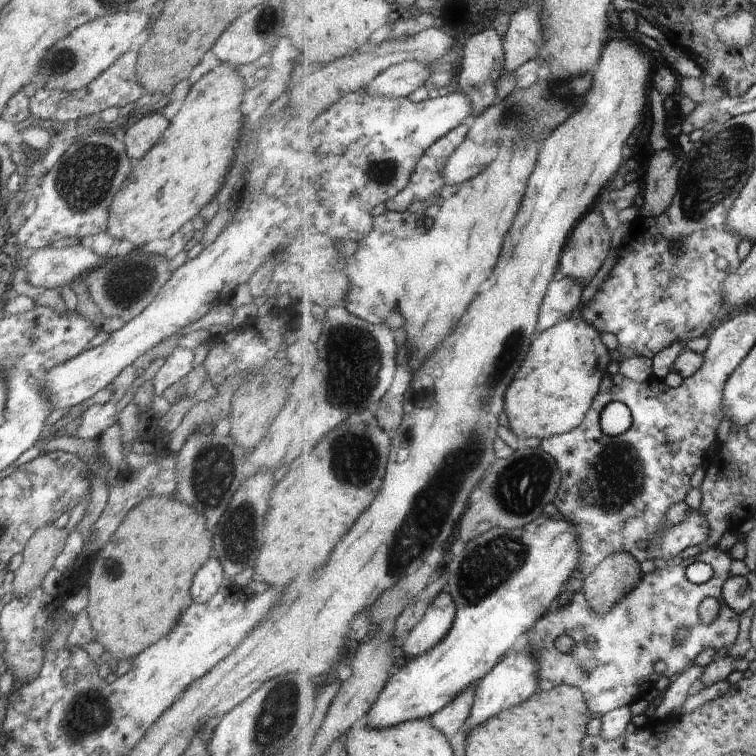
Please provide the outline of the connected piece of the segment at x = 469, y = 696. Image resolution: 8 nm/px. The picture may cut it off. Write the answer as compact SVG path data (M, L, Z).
M470 686L464 694L460 694L452 704L437 712L433 717L433 723L438 730L444 732L444 736L452 742L454 736L464 728L466 720L472 714L474 698L477 695L477 686Z

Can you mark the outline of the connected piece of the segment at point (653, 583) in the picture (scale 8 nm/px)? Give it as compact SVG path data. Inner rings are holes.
M714 547L688 558L678 566L666 565L660 570L646 573L640 586L612 614L596 612L588 604L583 590L573 593L570 604L566 606L562 606L562 600L558 597L553 604L554 610L540 618L534 630L520 636L504 657L529 645L534 651L536 662L540 664L541 692L562 685L577 686L585 692L590 710L596 716L629 707L649 690L656 690L656 684L664 676L672 680L674 676L692 668L703 651L712 649L721 653L738 642L742 615L724 598L725 584L733 577L730 572L732 562L734 559L730 552ZM698 560L714 567L716 576L710 582L694 584L688 578L686 570ZM711 596L720 600L722 610L718 620L708 624L704 622L700 609L704 600ZM680 628L690 630L684 642L676 638L676 632ZM562 635L570 636L576 642L570 652L560 652L556 648L556 640ZM592 640L595 640L596 646L592 646Z

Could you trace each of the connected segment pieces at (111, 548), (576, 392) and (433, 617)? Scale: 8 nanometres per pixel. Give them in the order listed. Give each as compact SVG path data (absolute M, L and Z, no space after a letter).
M176 495L171 498L152 496L142 500L123 518L108 544L97 552L88 580L89 597L85 609L93 628L94 640L111 654L110 662L113 664L118 660L132 661L140 652L170 634L180 614L192 604L190 584L194 572L206 564L212 546L202 514L181 502Z
M584 318L566 320L534 342L522 372L518 372L518 380L510 386L506 406L512 430L520 438L536 436L536 444L551 436L576 431L585 423L613 360L602 333Z
M447 587L438 600L430 606L424 620L407 638L403 646L407 658L410 659L413 655L424 656L432 648L436 648L454 628L458 616L458 605L449 590Z

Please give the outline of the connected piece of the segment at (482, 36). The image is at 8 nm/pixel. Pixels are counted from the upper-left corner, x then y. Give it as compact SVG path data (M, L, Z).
M493 27L486 32L472 35L464 47L459 84L463 92L472 98L476 117L496 105L496 98L498 98L496 82L504 74L504 64L506 64L505 43L502 43L502 39L498 30Z

